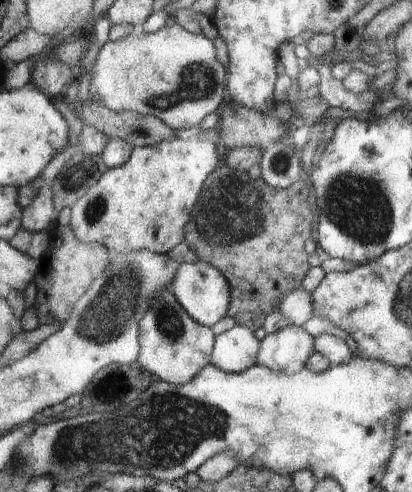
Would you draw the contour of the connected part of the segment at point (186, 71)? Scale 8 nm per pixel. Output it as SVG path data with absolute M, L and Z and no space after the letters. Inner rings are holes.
M168 23L165 27L162 27L155 33L145 33L141 29L137 29L125 38L116 39L116 41L108 41L106 45L100 48L98 55L95 56L92 63L94 68L92 71L86 70L88 73L92 73L92 79L89 85L90 96L98 97L110 110L113 111L136 111L141 115L152 115L159 118L166 126L169 126L172 130L180 128L192 128L192 126L198 126L210 112L214 112L218 108L218 104L222 102L224 96L224 90L226 90L226 70L222 64L218 64L218 58L216 58L216 48L214 44L210 42L209 38L205 35L189 33L181 27L178 23L174 23L172 26Z

